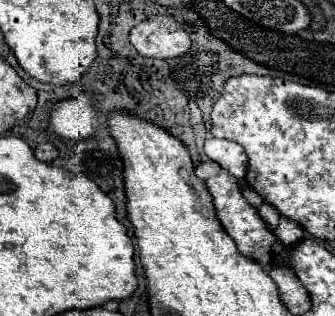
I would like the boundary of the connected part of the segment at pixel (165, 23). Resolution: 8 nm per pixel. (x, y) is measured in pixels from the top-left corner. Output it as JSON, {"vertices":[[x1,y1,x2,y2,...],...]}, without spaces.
{"vertices":[[153,16,131,28,129,34,135,50,145,58,177,58,183,56,191,40,183,26,171,16]]}

